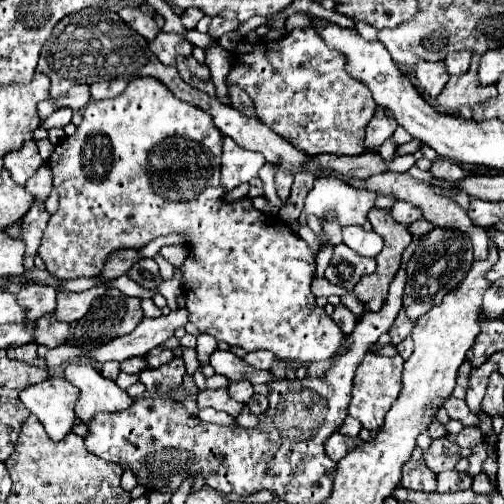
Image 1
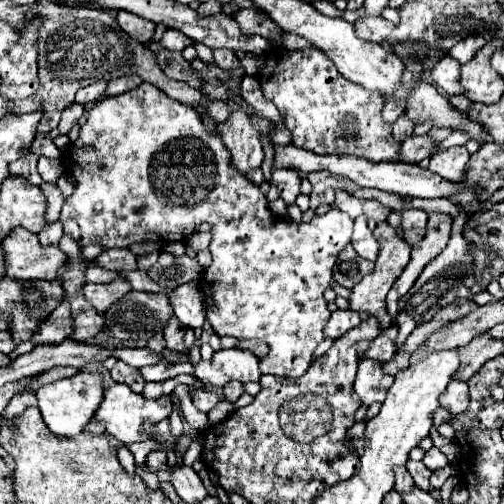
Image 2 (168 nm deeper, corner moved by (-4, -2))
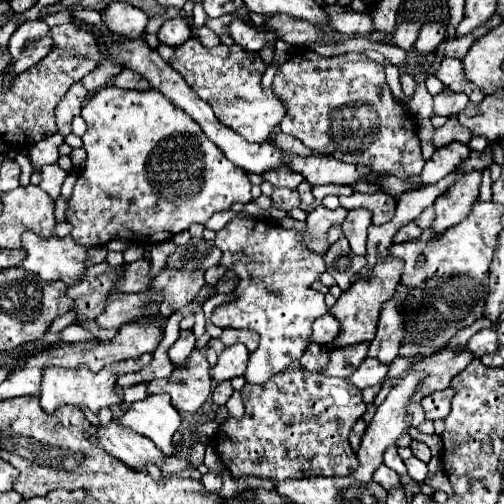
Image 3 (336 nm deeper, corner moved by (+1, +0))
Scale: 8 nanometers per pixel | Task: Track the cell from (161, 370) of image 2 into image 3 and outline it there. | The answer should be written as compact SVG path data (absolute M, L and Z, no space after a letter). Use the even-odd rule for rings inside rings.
M145 353L136 359L127 359L121 363L115 363L111 367L103 367L101 373L91 371L89 367L81 365L77 369L59 369L59 367L47 367L41 379L41 407L47 413L53 413L59 405L87 405L91 411L97 411L101 407L113 407L119 405L117 395L117 377L129 371L138 371L145 367L153 359L153 353ZM111 381L111 383L109 383ZM63 383L63 385L61 385Z

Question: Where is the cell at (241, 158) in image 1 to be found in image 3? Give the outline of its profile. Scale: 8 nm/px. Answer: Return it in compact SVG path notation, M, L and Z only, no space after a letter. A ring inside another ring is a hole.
M193 39L179 45L175 57L169 63L177 73L181 73L187 85L213 107L217 119L249 143L265 143L269 133L281 123L285 115L283 101L273 93L271 87L265 89L261 85L267 65L257 51L247 51L239 45L217 45L213 49L205 49L199 41Z

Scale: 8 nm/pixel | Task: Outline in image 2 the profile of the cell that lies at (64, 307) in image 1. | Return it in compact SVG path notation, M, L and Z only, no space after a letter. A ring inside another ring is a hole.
M118 279L110 285L94 285L94 283L86 283L82 287L84 299L98 311L104 313L114 301L118 301L120 297L124 297L130 291L130 283L124 279Z

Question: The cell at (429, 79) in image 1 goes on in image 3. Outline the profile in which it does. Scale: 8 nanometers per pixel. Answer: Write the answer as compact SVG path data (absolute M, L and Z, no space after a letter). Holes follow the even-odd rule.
M445 57L443 63L441 63L441 69L437 71L437 77L451 89L451 91L461 91L465 93L473 103L481 103L485 93L475 87L467 77L465 77L465 71L463 71L463 63L459 59L453 59L453 57Z

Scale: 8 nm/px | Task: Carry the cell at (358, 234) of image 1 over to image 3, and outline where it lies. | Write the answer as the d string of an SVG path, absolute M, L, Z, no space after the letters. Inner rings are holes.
M353 209L343 221L343 227L341 227L343 235L349 239L351 251L355 255L365 255L365 241L367 241L369 225L371 225L371 211L367 209Z

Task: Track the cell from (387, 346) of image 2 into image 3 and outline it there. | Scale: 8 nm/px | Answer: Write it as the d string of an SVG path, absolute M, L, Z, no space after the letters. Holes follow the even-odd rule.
M369 343L349 345L345 349L331 349L329 361L323 367L323 373L327 377L349 377L365 359L367 349L369 349Z

